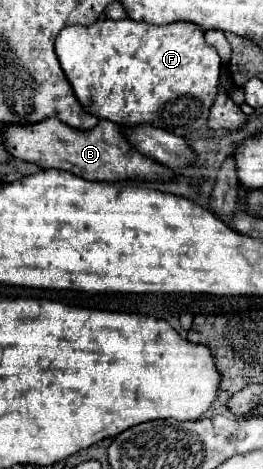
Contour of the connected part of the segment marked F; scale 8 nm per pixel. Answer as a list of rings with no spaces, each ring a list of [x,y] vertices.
[[[99,19],[91,27],[71,25],[55,39],[55,53],[59,63],[85,111],[99,119],[109,119],[117,125],[133,127],[139,123],[153,123],[173,135],[189,135],[207,123],[211,103],[217,95],[219,55],[205,43],[199,25],[179,21],[169,25],[147,25],[133,19]]]

